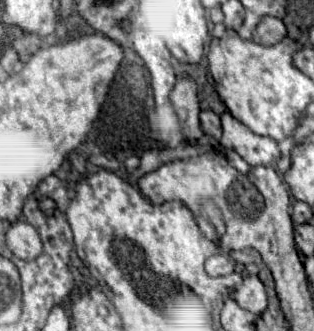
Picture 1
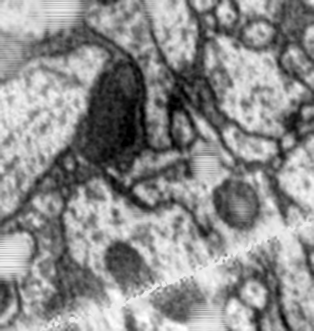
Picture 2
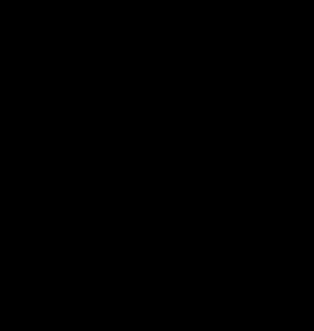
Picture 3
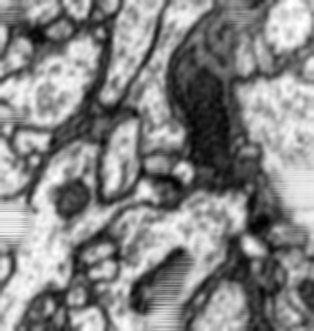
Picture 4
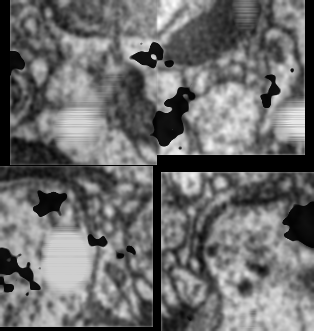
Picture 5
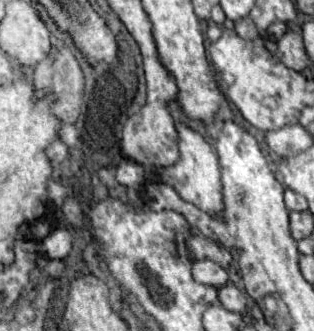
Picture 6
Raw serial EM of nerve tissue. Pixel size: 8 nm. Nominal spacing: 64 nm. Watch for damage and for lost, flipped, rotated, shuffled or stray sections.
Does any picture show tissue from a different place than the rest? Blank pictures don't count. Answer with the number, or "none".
5

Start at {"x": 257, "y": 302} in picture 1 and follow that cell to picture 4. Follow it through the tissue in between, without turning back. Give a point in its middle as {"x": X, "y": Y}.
{"x": 79, "y": 297}

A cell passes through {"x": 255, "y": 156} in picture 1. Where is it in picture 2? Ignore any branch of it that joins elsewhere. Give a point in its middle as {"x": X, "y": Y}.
{"x": 248, "y": 149}

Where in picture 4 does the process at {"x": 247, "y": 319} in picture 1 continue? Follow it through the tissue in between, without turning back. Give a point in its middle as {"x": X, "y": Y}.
{"x": 89, "y": 322}

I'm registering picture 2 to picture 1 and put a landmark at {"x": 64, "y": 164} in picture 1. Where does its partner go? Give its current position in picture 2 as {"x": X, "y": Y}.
{"x": 57, "y": 167}

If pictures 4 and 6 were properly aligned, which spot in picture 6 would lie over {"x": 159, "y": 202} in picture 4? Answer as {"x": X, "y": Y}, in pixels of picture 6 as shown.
{"x": 154, "y": 202}

